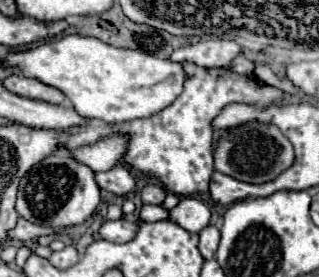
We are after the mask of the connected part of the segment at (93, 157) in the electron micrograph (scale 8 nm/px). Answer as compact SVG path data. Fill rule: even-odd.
M112 133L92 145L82 145L76 149L62 147L60 151L68 151L72 159L90 167L92 171L108 171L126 155L128 143L130 143L128 133Z

